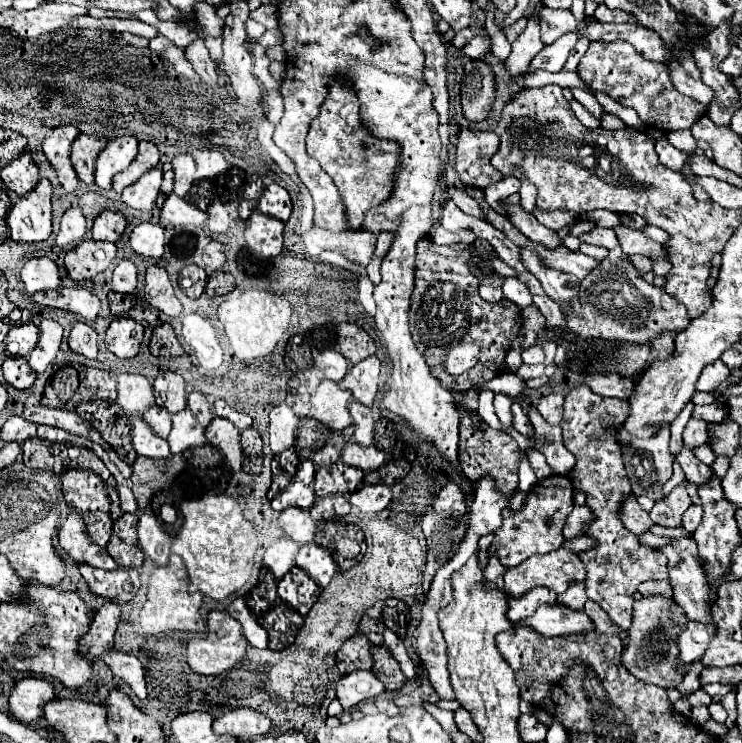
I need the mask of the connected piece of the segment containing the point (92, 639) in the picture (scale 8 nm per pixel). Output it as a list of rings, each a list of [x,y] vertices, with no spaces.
[[[104,601],[104,605],[94,613],[90,629],[78,641],[78,653],[82,657],[100,657],[112,647],[114,631],[120,619],[120,607],[116,603]]]

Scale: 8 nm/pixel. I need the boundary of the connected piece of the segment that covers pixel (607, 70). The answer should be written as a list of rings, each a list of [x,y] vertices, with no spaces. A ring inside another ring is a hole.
[[[592,41],[584,57],[580,59],[578,75],[592,89],[608,93],[612,99],[616,99],[624,107],[632,107],[648,127],[654,127],[660,131],[690,129],[694,121],[698,121],[698,117],[702,117],[706,111],[702,103],[674,89],[664,63],[646,61],[626,41],[612,41],[612,43]]]

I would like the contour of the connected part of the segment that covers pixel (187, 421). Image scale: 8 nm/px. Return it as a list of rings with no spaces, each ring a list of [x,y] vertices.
[[[190,409],[172,415],[172,431],[168,435],[168,445],[174,455],[204,443],[206,443],[204,427],[198,423],[198,419],[192,415]]]

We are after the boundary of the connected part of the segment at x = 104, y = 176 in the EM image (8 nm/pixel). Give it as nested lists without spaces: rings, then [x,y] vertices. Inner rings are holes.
[[[130,135],[116,137],[108,141],[104,151],[96,159],[96,171],[94,171],[94,183],[102,189],[112,187],[112,177],[120,171],[124,171],[138,153],[138,141]]]

